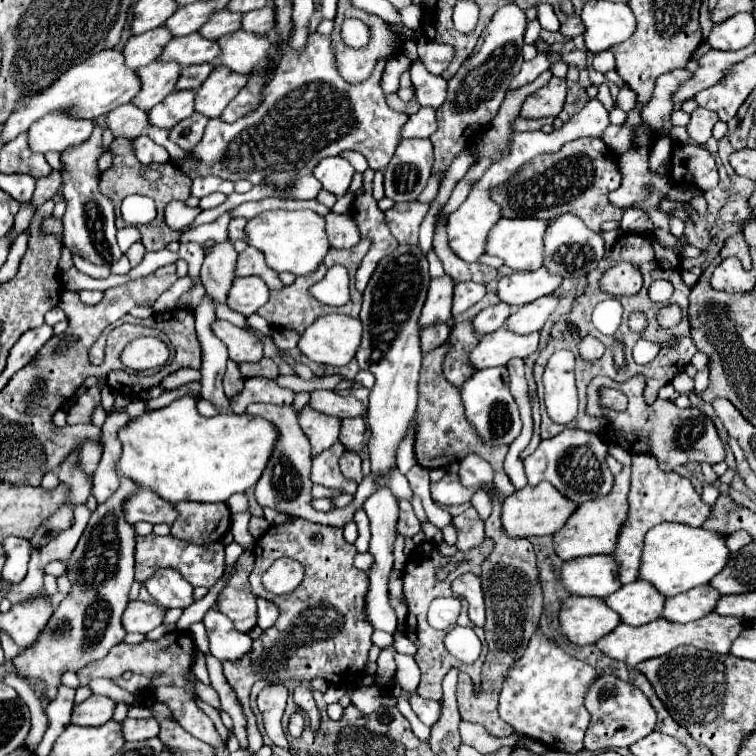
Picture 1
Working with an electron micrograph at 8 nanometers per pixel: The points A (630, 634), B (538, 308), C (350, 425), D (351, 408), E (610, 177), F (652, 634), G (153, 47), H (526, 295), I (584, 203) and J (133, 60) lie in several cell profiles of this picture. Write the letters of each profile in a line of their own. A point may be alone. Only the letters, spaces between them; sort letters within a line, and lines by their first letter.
A F
B
C
D
E I
G J
H

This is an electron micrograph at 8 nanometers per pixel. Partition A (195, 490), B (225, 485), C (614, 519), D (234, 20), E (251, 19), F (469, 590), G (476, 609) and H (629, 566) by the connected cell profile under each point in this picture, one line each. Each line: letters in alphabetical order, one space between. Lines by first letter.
A B
C
D
E
F G
H

